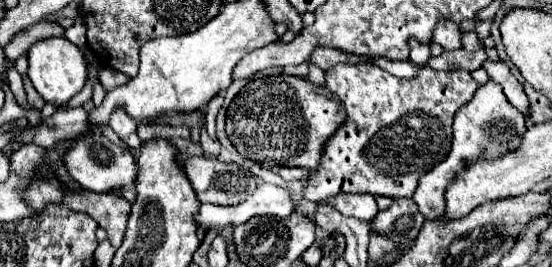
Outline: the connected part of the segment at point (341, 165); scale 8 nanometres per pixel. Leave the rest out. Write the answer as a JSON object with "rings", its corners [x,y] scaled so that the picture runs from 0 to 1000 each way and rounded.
{"rings":[[[614,236],[589,266],[589,326],[621,378],[629,446],[585,543],[585,588],[578,625],[556,663],[549,745],[596,753],[614,715],[647,715],[672,730],[697,730],[708,745],[745,738],[763,655],[795,618],[817,558],[817,468],[828,408],[842,393],[864,341],[864,311],[846,266],[784,266],[770,251],[752,296],[723,296],[687,258],[676,236],[625,243]]]}

